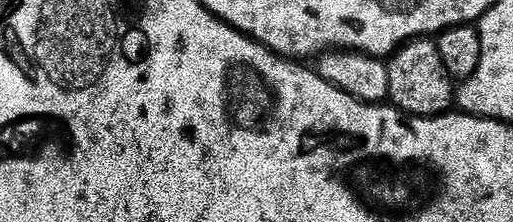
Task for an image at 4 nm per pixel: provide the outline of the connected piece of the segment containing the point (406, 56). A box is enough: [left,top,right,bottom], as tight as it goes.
[388,37,455,116]

